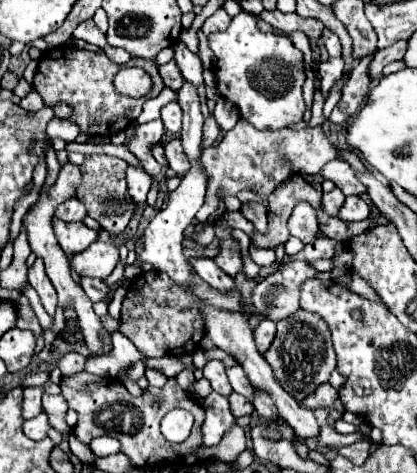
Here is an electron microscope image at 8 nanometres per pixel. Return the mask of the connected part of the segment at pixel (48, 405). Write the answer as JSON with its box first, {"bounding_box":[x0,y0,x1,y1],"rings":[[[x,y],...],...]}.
{"bounding_box":[42,394,70,436],"rings":[[[44,394],[44,396],[42,396],[42,406],[44,406],[44,412],[46,412],[46,416],[48,416],[48,424],[50,424],[54,430],[58,430],[60,434],[68,436],[70,426],[66,424],[66,410],[68,410],[68,406],[66,406],[64,396],[62,396],[62,394],[56,394],[56,396]]]}

